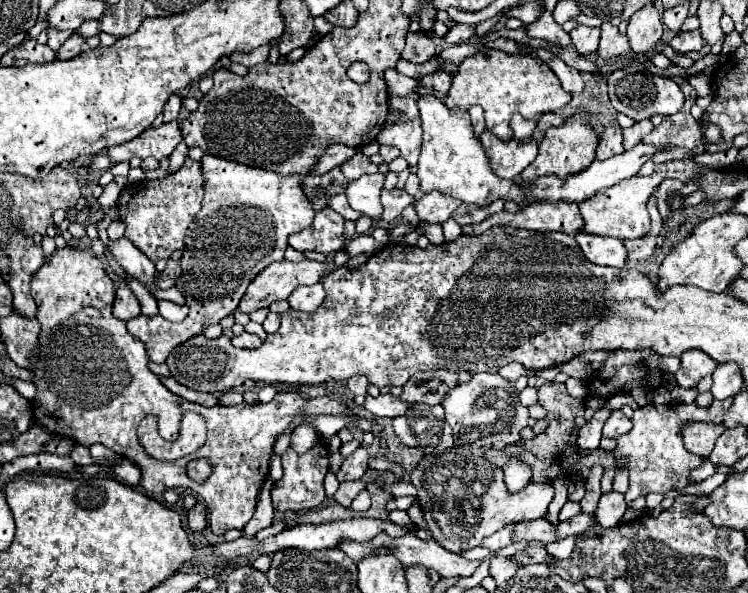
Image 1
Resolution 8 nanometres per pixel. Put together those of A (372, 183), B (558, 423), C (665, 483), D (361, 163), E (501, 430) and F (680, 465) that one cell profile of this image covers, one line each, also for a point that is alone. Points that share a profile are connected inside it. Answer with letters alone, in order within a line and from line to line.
A
B
C F
D
E

